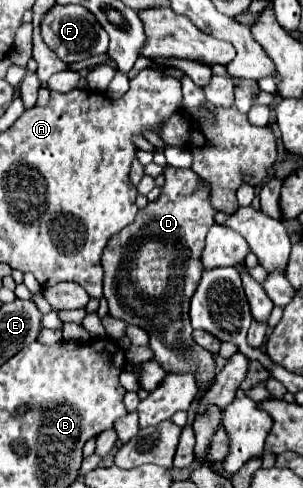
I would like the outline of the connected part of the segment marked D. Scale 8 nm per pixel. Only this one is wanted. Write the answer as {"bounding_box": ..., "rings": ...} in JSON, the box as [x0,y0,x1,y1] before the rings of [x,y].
{"bounding_box":[101,166,217,388],"rings":[[[165,166],[163,176],[165,184],[161,188],[161,196],[147,208],[139,210],[135,222],[117,232],[105,246],[105,252],[101,256],[103,296],[109,304],[109,314],[113,318],[119,318],[127,324],[135,324],[149,334],[149,346],[155,352],[155,360],[167,372],[193,372],[197,374],[199,386],[209,388],[215,380],[215,360],[213,354],[197,346],[191,336],[193,328],[189,322],[189,300],[203,274],[201,252],[205,246],[205,236],[215,224],[213,216],[217,214],[217,210],[209,202],[209,188],[203,184],[203,180],[197,180],[193,170]]]}

